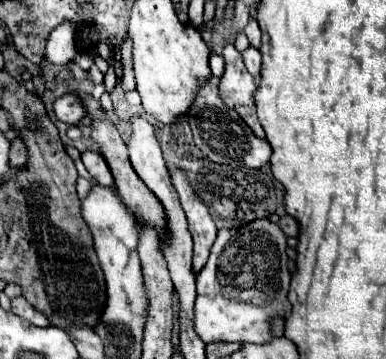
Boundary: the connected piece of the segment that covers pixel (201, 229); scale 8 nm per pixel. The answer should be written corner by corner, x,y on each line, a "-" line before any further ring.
169,167
169,171
171,171
173,185
179,193
181,207
187,215
189,231
193,235
193,271
199,273
209,259
209,251
215,241
217,227
215,227
215,221
211,219
207,207
201,203
201,199
193,191
193,187
187,183
187,177
173,167

